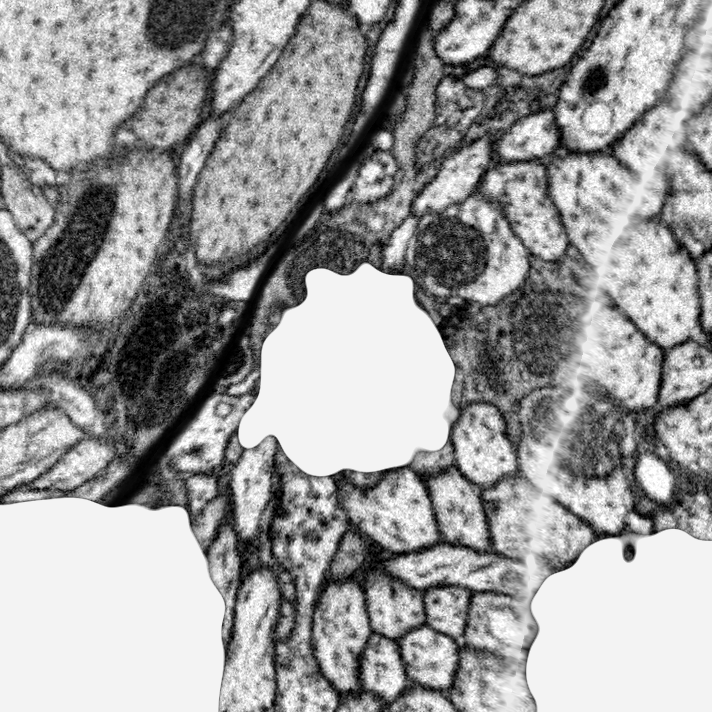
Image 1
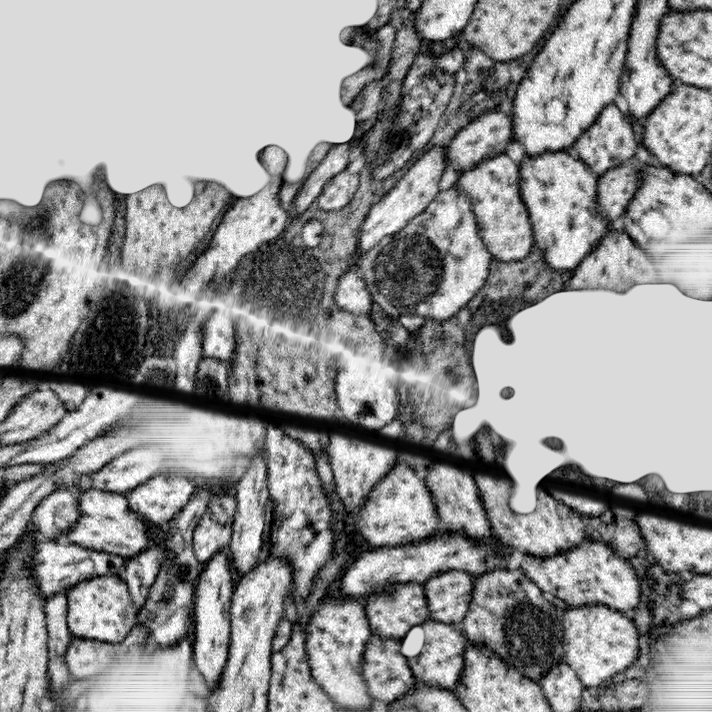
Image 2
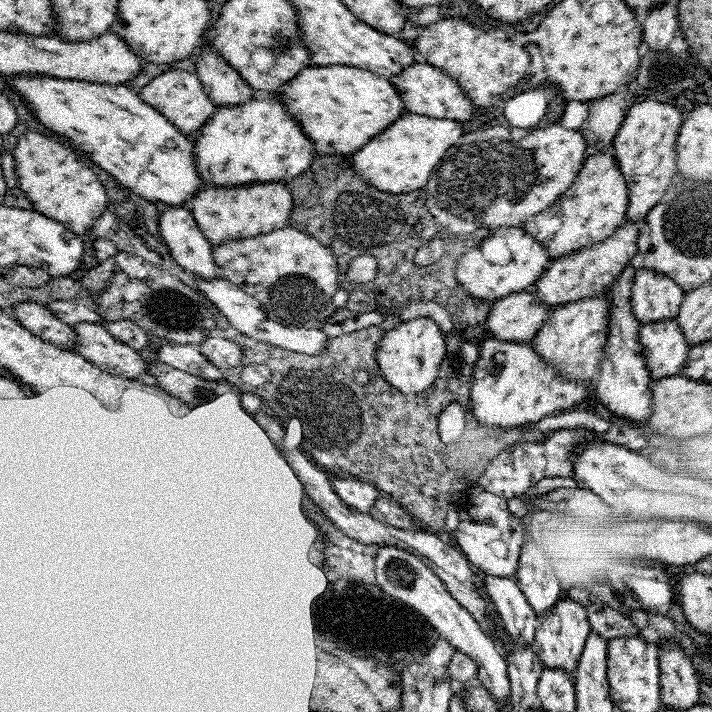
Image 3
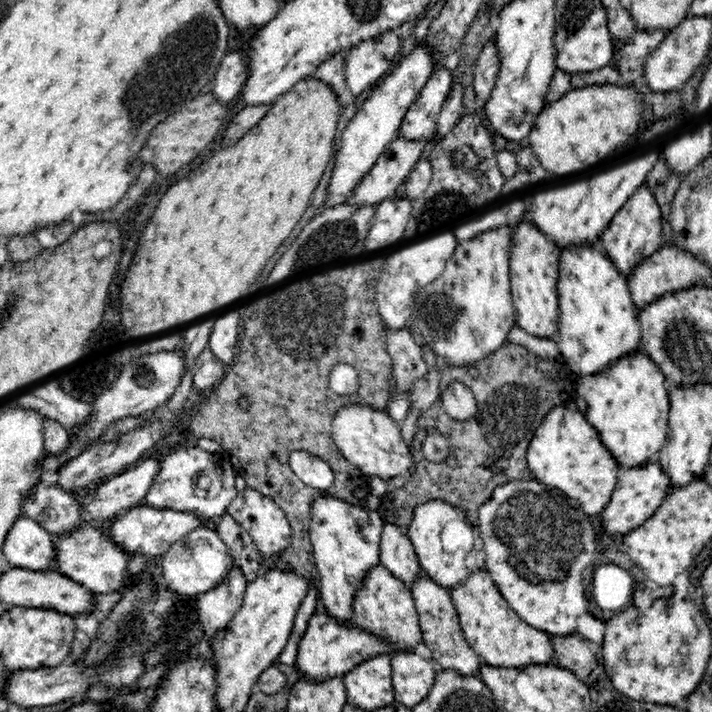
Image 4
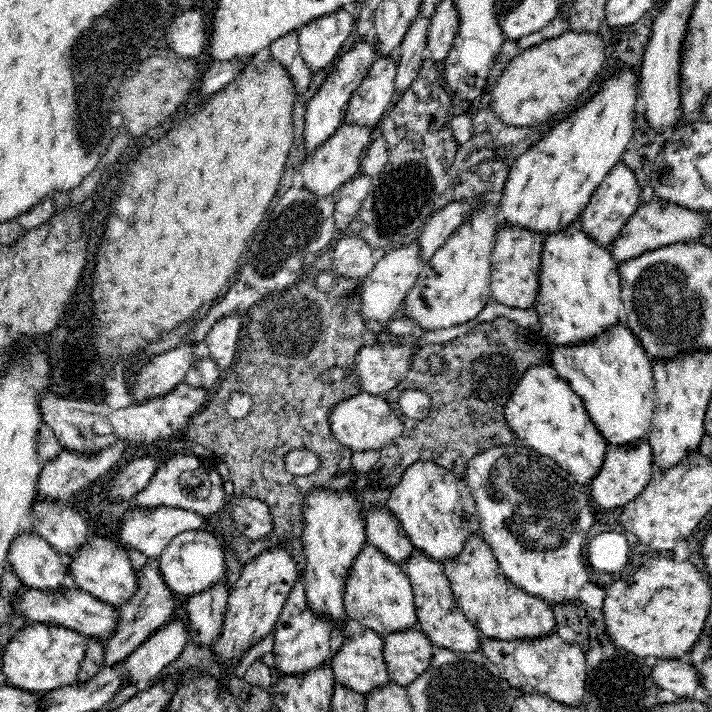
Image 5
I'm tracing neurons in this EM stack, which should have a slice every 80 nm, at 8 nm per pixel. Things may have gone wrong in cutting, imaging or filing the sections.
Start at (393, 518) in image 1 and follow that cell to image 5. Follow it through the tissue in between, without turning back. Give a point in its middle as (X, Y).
(377, 594)

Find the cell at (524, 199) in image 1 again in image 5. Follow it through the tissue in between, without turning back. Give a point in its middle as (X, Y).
(516, 254)

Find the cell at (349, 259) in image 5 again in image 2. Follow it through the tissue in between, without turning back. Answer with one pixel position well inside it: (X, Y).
(336, 195)

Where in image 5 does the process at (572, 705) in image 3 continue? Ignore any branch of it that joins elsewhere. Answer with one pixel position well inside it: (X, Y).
(37, 565)

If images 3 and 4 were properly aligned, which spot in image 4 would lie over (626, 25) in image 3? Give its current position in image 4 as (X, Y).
(665, 688)

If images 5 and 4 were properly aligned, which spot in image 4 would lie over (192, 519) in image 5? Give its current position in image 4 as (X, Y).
(202, 519)

